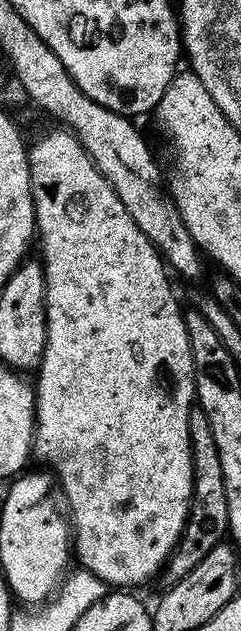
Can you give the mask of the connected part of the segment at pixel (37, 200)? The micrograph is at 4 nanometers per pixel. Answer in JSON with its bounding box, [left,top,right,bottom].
[28,126,195,590]

